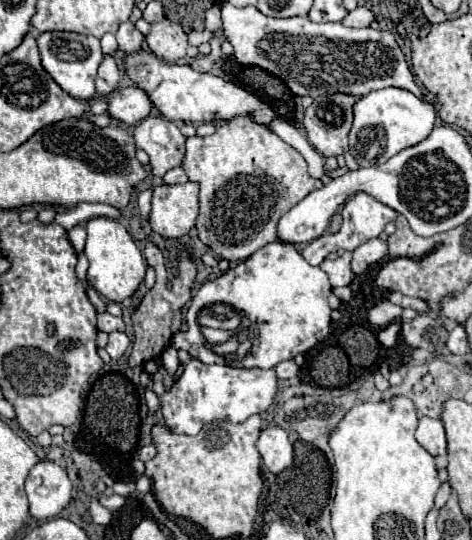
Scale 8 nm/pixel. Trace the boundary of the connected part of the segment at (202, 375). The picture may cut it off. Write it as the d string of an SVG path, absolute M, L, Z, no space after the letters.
M178 351L178 359L184 365L184 375L172 387L164 389L160 381L152 383L156 391L166 425L174 433L196 435L206 423L228 419L232 423L242 423L256 413L264 413L276 393L278 393L278 379L274 369L236 369L228 365L206 365L198 359L192 359L186 351Z

